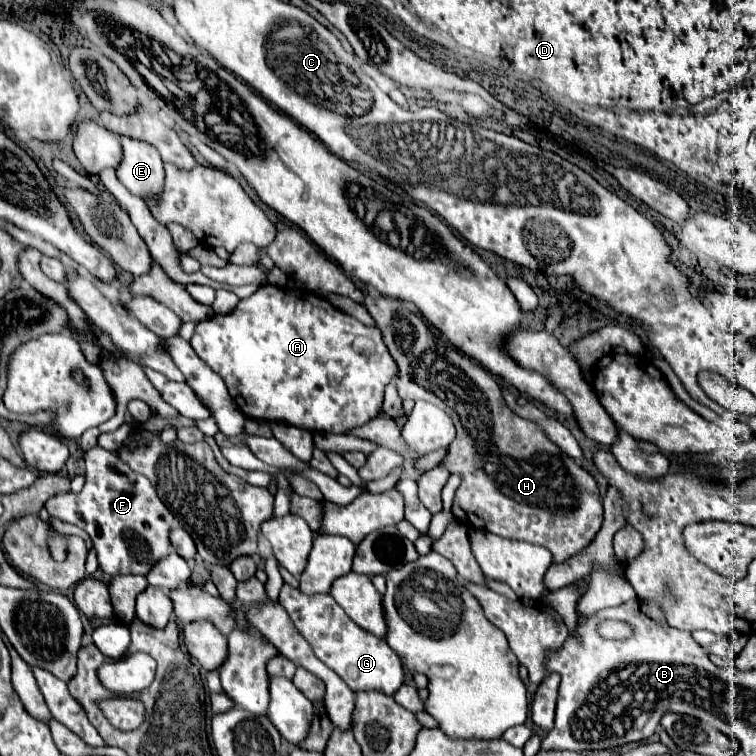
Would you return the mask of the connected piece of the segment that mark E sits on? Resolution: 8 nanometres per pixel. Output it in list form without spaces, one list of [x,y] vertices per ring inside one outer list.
[[[119,135],[123,159],[117,167],[117,179],[141,199],[159,195],[163,187],[163,161],[159,151],[141,139]]]

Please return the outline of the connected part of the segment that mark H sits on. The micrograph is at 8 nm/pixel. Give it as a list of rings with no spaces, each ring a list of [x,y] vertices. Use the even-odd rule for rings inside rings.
[[[365,297],[365,307],[375,319],[383,333],[385,345],[399,365],[397,389],[401,399],[423,399],[441,407],[455,423],[457,437],[449,447],[449,455],[443,465],[451,473],[461,473],[463,481],[455,491],[453,515],[467,527],[495,533],[507,539],[521,539],[535,545],[543,545],[553,553],[553,561],[561,563],[591,543],[603,523],[603,501],[595,477],[581,469],[571,457],[563,455],[561,449],[545,435],[545,431],[527,419],[517,417],[503,401],[499,385],[493,375],[487,373],[479,363],[461,353],[451,343],[437,341],[429,333],[427,323],[421,315],[407,309],[399,299],[389,297]]]

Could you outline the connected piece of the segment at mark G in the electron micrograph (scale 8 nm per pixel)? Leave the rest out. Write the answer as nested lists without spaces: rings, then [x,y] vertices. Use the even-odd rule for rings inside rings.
[[[283,585],[279,603],[289,611],[295,629],[307,639],[315,657],[331,667],[351,691],[379,689],[385,695],[395,695],[405,683],[405,671],[399,655],[387,647],[385,639],[379,639],[359,625],[347,619],[345,611],[331,599],[331,595],[305,595],[299,589]]]

